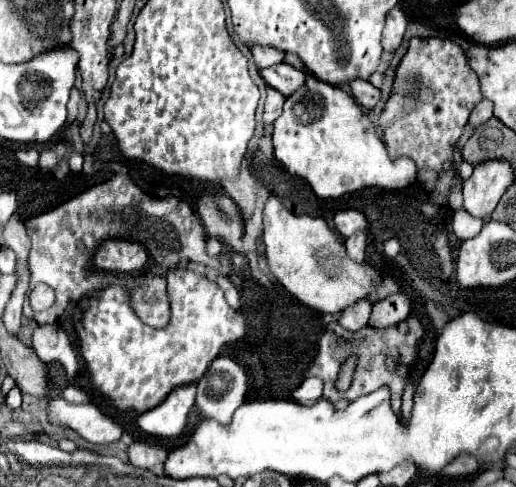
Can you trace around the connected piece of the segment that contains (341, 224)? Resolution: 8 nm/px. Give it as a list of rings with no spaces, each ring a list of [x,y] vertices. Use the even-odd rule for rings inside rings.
[[[342,210],[342,212],[336,212],[334,226],[336,226],[336,230],[344,238],[354,236],[356,232],[364,232],[364,230],[368,232],[368,222],[366,222],[364,214],[358,212],[358,210]]]

